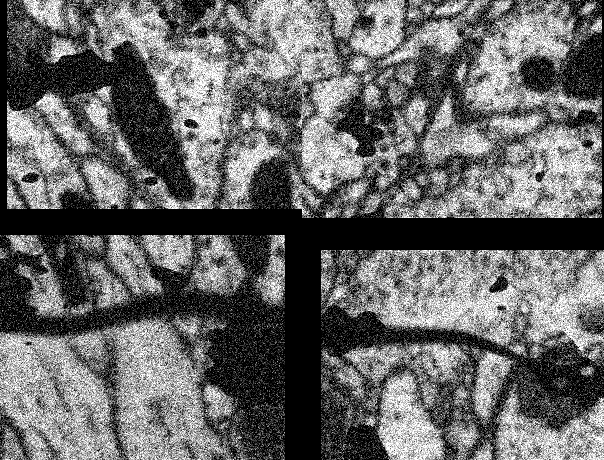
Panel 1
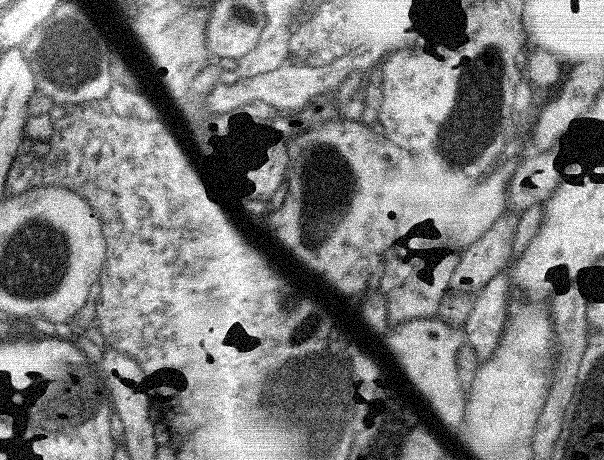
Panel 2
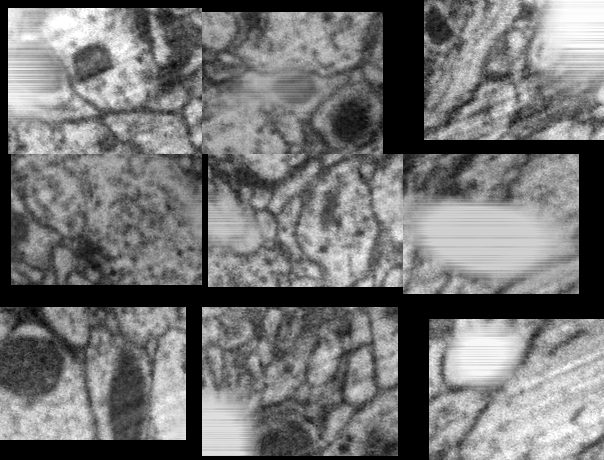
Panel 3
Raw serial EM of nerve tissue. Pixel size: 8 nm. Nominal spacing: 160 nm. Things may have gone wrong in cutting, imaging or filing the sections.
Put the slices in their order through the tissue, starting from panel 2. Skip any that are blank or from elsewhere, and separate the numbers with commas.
2, 1, 3

